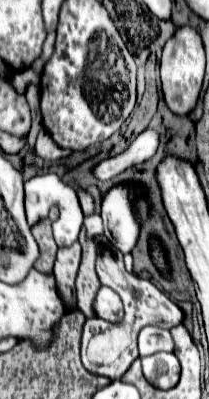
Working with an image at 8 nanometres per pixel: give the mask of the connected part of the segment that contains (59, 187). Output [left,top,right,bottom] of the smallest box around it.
[25,173,84,247]

